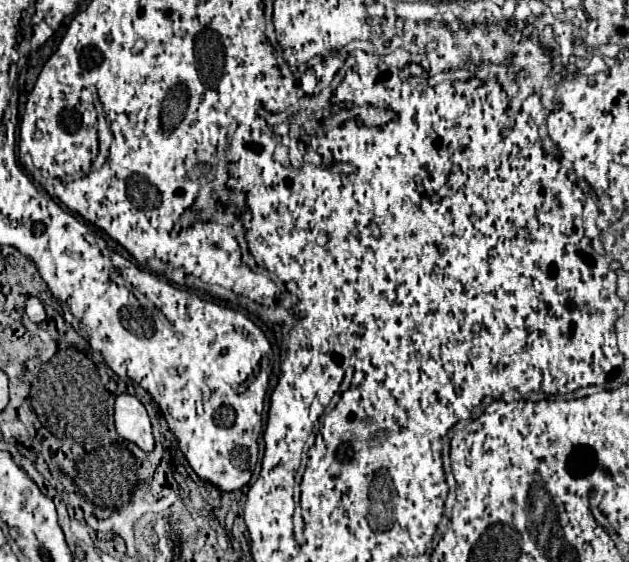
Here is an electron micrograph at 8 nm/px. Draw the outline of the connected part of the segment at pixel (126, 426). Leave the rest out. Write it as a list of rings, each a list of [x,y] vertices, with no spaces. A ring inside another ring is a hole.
[[[120,394],[116,398],[114,422],[116,422],[116,430],[122,438],[134,442],[136,446],[140,446],[146,452],[150,452],[154,448],[148,412],[136,396]]]

